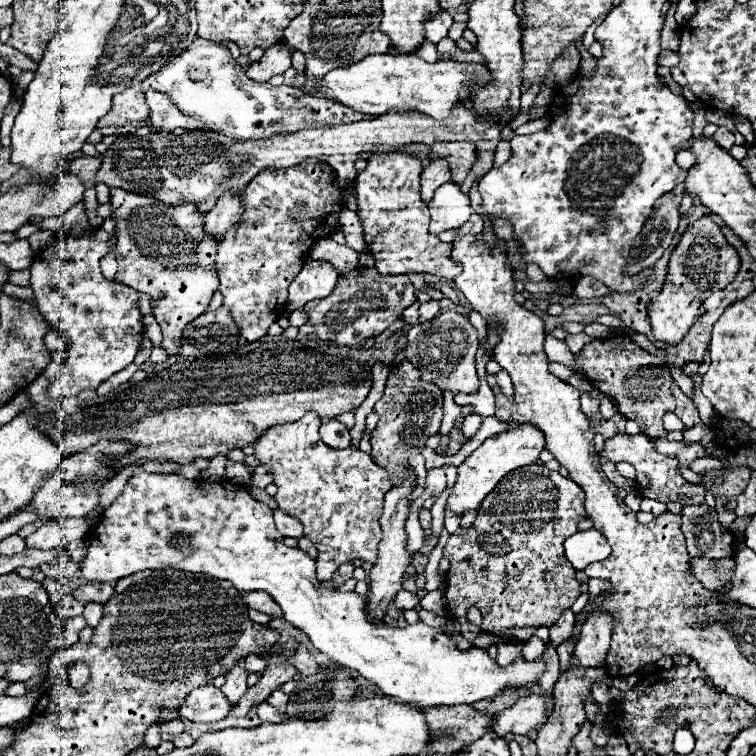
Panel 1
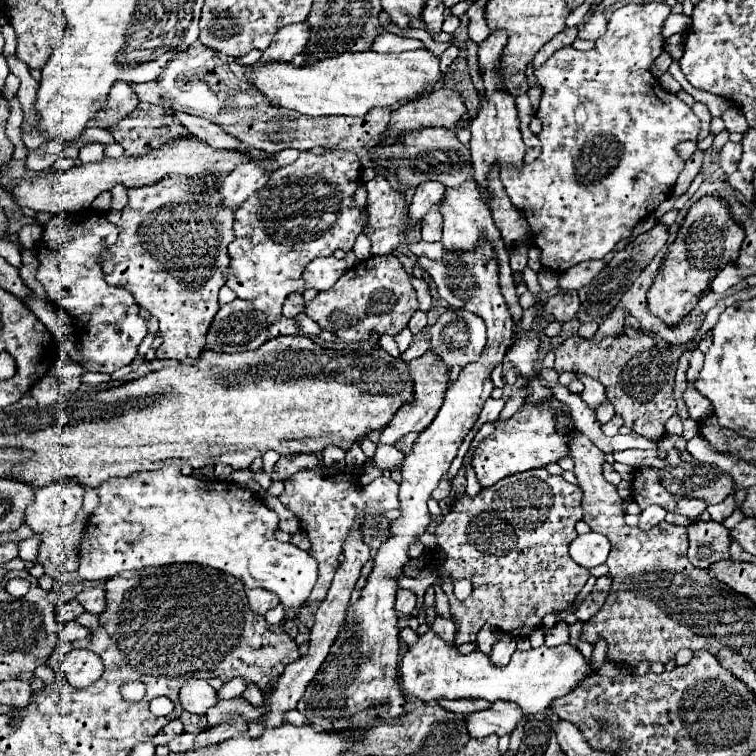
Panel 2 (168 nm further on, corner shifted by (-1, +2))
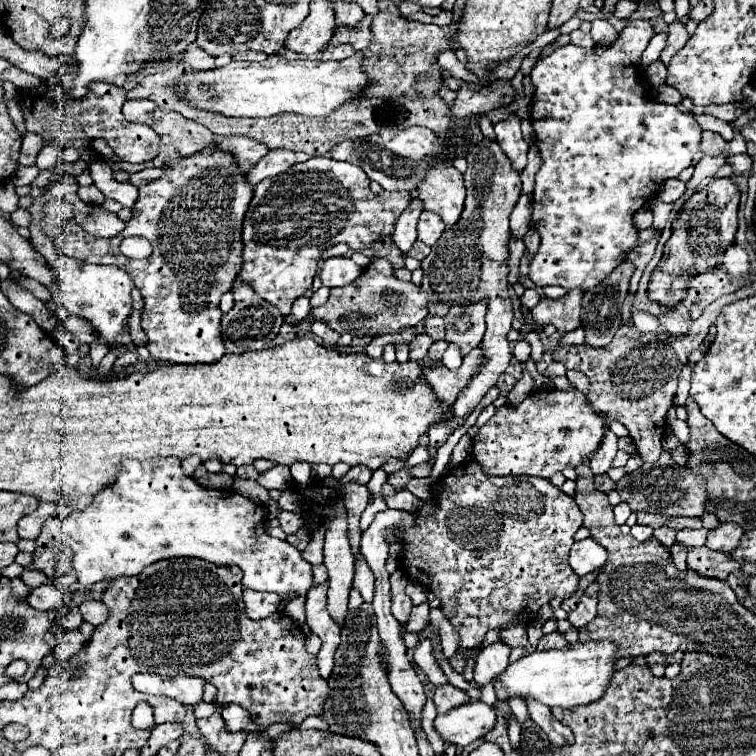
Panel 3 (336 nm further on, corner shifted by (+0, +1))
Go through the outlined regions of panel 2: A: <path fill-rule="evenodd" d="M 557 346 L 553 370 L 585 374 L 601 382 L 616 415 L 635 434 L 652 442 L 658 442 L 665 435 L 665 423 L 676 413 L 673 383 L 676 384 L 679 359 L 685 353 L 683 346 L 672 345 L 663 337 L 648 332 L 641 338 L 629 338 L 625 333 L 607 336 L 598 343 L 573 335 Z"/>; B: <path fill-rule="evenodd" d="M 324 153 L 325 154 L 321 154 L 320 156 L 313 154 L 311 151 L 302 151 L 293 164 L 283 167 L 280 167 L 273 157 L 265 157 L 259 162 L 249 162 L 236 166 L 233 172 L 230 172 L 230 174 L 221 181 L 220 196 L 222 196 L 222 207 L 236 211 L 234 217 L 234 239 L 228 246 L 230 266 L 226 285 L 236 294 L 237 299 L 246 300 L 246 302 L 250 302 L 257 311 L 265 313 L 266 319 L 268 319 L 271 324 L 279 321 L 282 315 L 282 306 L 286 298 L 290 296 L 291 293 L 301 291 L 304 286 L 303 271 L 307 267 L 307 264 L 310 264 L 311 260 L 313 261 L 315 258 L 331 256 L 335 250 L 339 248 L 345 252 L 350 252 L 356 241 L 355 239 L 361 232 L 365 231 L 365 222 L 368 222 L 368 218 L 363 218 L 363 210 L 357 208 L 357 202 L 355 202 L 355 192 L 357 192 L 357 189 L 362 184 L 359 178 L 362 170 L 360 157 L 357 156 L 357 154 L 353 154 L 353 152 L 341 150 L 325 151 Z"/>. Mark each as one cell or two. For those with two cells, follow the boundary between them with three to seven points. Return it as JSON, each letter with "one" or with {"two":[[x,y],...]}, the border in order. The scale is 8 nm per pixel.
{"A":"one","B":{"two":[[279,166],[270,175],[266,183],[252,194],[236,211]]}}

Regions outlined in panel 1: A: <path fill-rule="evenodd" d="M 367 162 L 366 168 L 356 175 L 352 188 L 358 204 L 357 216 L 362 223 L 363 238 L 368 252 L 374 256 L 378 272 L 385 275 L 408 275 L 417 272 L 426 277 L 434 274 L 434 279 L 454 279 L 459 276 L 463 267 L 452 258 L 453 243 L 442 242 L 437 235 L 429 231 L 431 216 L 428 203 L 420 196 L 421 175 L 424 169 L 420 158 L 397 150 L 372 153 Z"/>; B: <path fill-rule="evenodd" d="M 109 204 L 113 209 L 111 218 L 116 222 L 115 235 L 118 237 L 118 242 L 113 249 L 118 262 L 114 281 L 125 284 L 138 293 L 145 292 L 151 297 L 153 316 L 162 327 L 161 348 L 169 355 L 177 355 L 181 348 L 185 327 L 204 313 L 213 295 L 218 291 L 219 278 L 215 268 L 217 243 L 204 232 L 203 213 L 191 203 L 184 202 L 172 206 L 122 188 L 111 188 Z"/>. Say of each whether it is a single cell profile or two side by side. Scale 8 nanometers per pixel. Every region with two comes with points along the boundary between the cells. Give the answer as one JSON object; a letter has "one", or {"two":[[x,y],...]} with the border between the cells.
{"A":"one","B":"one"}

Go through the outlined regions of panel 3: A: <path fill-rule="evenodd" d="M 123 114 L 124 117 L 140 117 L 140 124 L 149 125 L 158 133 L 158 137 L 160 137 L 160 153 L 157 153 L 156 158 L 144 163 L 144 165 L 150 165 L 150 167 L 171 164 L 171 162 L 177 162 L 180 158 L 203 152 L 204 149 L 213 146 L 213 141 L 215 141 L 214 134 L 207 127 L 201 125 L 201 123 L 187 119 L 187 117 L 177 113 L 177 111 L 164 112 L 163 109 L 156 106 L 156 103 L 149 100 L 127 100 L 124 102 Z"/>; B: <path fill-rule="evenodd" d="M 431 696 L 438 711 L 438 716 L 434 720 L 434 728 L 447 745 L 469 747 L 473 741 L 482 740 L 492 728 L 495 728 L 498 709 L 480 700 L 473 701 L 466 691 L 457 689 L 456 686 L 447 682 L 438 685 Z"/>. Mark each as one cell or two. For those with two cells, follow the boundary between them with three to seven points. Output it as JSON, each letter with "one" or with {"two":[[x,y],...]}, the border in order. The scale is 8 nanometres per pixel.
{"A":"one","B":{"two":[[472,701],[462,703],[450,708],[446,712],[438,714]]}}

